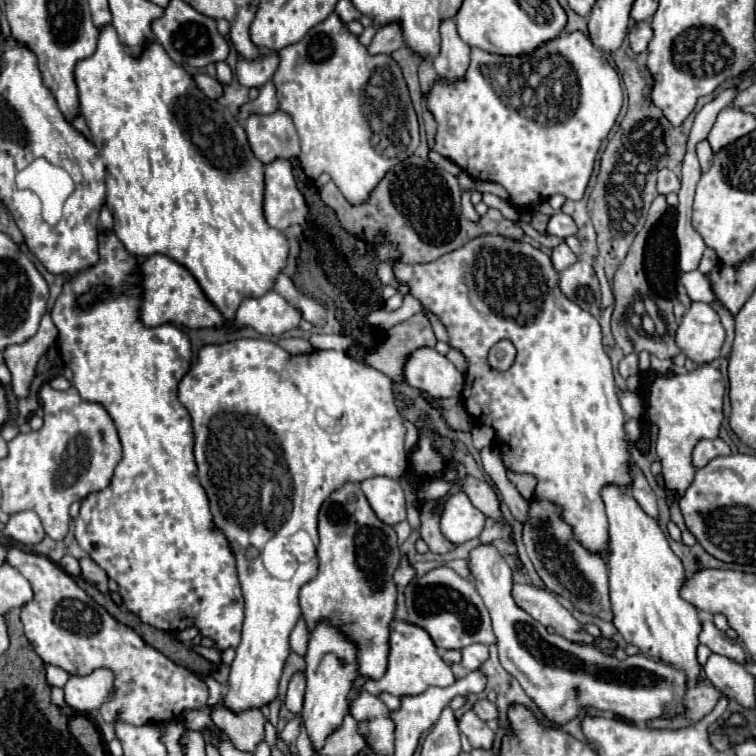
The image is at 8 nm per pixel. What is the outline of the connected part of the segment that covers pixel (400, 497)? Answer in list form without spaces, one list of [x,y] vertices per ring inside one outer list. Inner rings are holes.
[[[367,478],[361,482],[361,490],[367,496],[373,512],[385,524],[393,526],[407,518],[405,490],[399,480],[393,478]]]

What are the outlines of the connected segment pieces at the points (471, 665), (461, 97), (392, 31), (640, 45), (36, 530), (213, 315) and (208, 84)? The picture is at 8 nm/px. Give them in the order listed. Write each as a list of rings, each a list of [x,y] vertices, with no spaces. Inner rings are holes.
[[[471,644],[471,646],[463,648],[461,652],[463,652],[461,666],[465,666],[467,670],[479,670],[483,666],[483,662],[489,658],[489,648],[481,646],[481,644]]]
[[[579,30],[563,32],[543,42],[533,54],[519,54],[517,58],[471,48],[471,62],[465,76],[455,80],[439,78],[427,94],[427,110],[437,122],[433,150],[455,162],[475,180],[499,182],[517,208],[529,208],[553,194],[581,200],[591,180],[599,146],[611,132],[621,104],[619,74],[603,52]],[[555,102],[571,102],[571,116],[547,108],[547,104]]]
[[[391,22],[389,26],[377,28],[377,34],[367,50],[369,50],[369,54],[391,54],[393,50],[401,48],[403,44],[405,44],[405,40],[401,38],[401,26],[393,26],[393,22]]]
[[[649,20],[637,22],[631,30],[629,30],[629,42],[631,42],[631,50],[633,52],[645,52],[651,38],[653,38],[653,28],[649,24]]]
[[[17,512],[9,518],[3,530],[5,536],[21,542],[21,544],[37,544],[43,540],[45,532],[41,520],[33,512]]]
[[[155,254],[149,256],[141,264],[141,286],[143,286],[143,306],[141,306],[141,322],[145,326],[159,326],[159,324],[177,324],[189,330],[199,330],[199,328],[221,328],[229,326],[231,322],[225,320],[225,316],[207,300],[205,292],[199,288],[197,280],[193,274],[175,262],[169,256]]]
[[[197,74],[197,76],[195,76],[195,82],[197,82],[199,90],[203,90],[209,98],[217,100],[217,98],[223,96],[223,86],[221,86],[221,82],[217,82],[215,78],[211,78],[211,76],[207,76],[207,74]]]

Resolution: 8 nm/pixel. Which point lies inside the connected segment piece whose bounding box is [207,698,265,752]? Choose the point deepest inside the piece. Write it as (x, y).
(245, 730)

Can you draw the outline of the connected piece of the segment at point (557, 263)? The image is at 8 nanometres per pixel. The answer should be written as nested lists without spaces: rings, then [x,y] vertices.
[[[559,244],[557,248],[553,248],[551,262],[553,262],[555,270],[561,272],[561,270],[565,270],[565,266],[571,266],[573,262],[577,262],[577,254],[573,254],[567,244]]]

